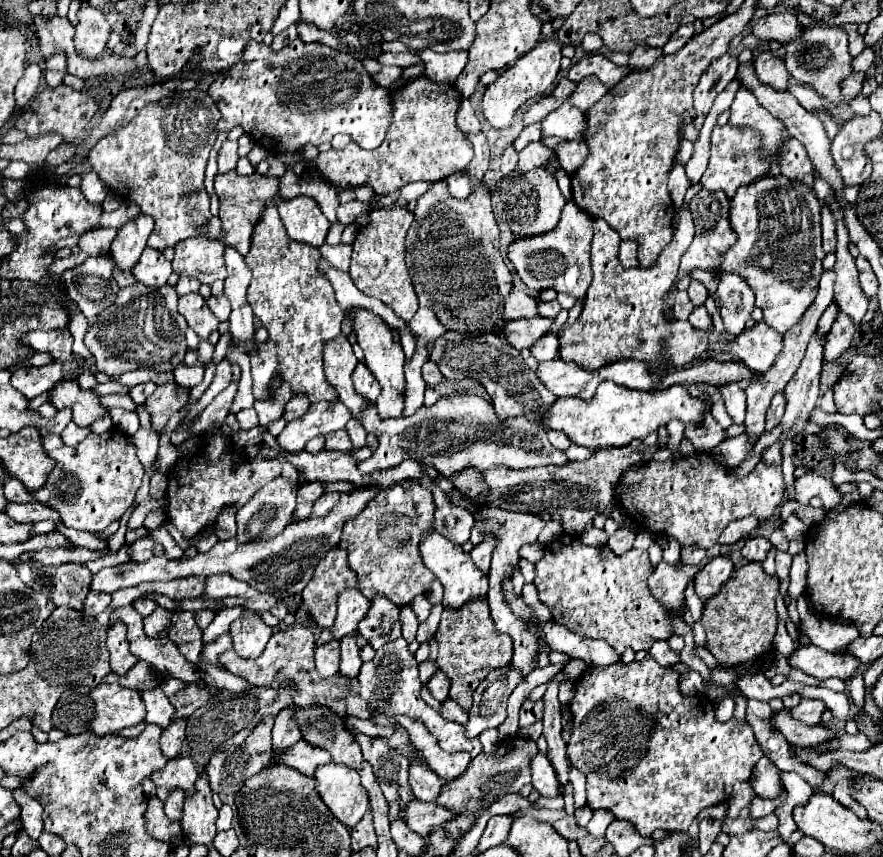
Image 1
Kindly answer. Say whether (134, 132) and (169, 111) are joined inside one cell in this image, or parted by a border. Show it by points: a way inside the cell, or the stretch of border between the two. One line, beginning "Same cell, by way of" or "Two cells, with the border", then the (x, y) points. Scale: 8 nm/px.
Same cell, by way of (148, 119)

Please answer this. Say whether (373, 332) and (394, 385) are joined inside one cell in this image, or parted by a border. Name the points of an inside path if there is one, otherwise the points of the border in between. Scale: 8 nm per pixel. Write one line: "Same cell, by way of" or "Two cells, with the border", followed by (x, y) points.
Same cell, by way of (388, 362)

